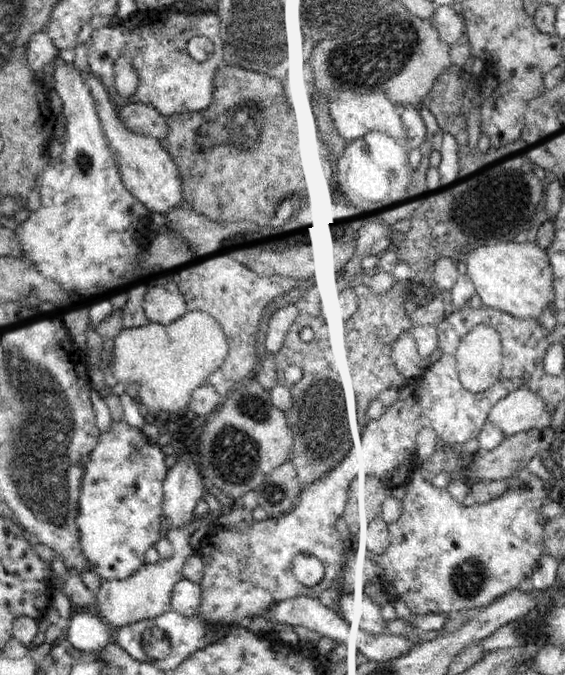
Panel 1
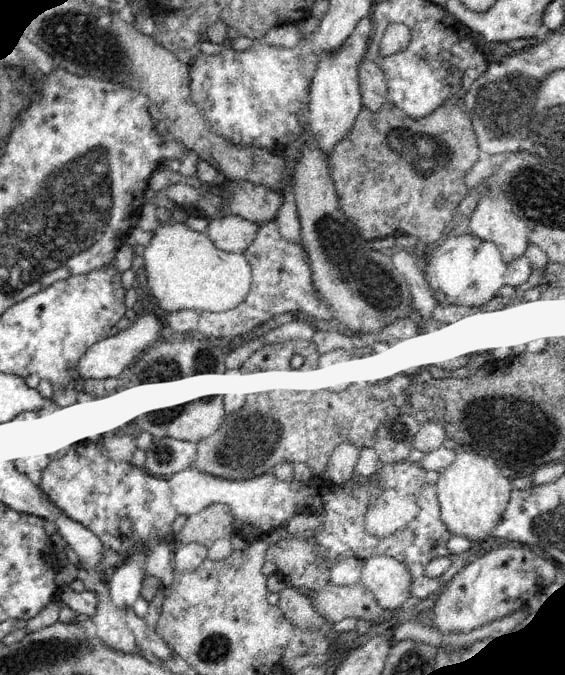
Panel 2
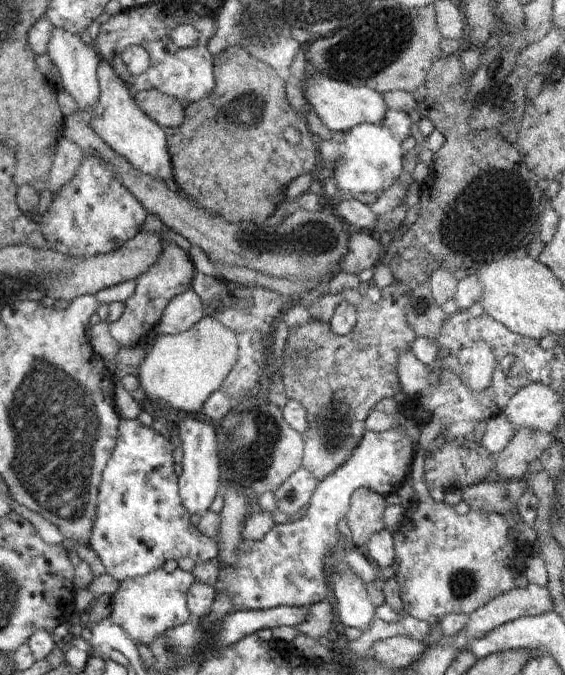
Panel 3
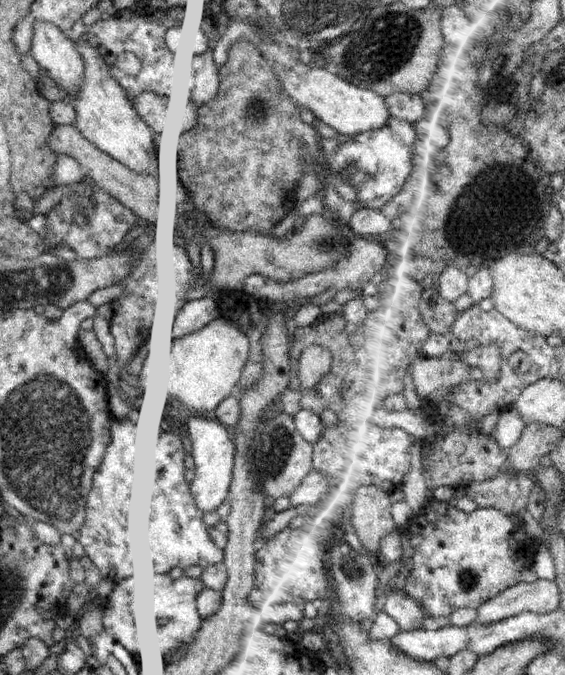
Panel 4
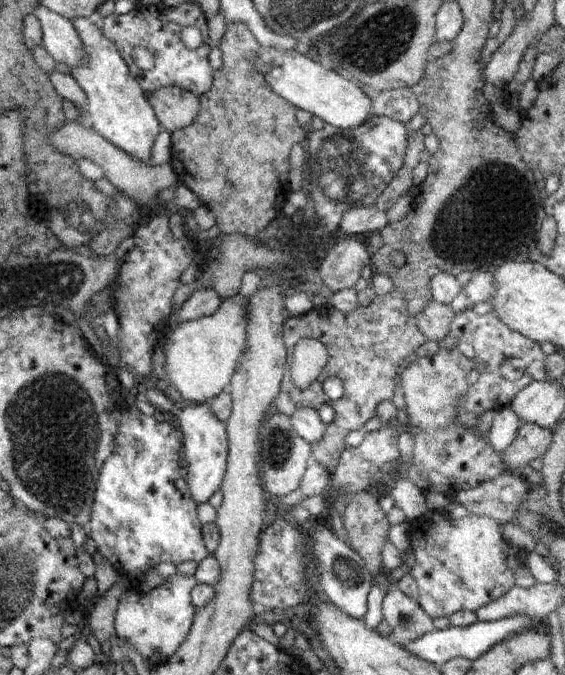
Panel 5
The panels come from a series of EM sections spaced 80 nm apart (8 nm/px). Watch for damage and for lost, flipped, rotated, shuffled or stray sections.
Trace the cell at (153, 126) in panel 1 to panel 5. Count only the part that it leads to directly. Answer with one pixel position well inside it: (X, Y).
(177, 109)

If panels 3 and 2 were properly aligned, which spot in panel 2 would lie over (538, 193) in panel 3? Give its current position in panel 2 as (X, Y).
(561, 452)

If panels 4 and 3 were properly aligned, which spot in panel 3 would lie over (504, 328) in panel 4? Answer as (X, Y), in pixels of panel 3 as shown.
(496, 332)

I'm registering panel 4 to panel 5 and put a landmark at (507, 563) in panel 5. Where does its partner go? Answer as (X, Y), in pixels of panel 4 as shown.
(514, 559)

